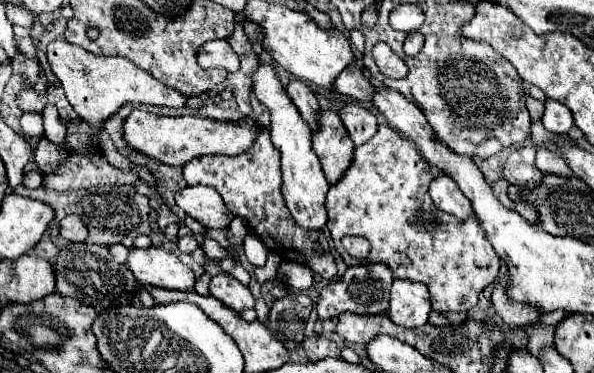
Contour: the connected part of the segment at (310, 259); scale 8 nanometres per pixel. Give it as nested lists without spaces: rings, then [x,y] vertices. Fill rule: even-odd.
[[[263,129],[255,141],[255,145],[235,157],[229,155],[203,155],[193,161],[189,161],[183,167],[183,177],[189,185],[211,185],[217,189],[217,193],[223,197],[227,209],[235,217],[243,217],[247,221],[247,227],[269,247],[269,251],[275,251],[283,259],[307,265],[313,273],[321,275],[323,279],[333,279],[337,275],[335,259],[327,245],[325,235],[313,237],[315,233],[309,233],[301,229],[293,217],[289,215],[289,209],[285,205],[281,193],[281,153],[275,149],[275,145],[269,139],[269,131]],[[319,241],[321,253],[315,251],[315,243]]]

